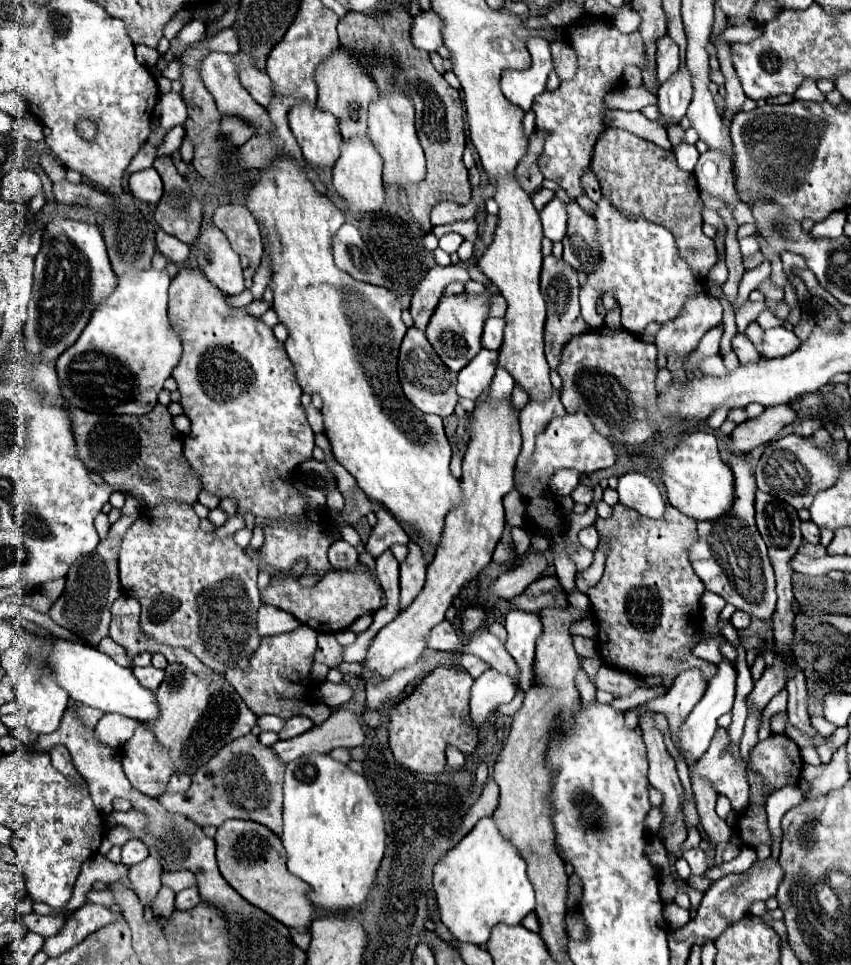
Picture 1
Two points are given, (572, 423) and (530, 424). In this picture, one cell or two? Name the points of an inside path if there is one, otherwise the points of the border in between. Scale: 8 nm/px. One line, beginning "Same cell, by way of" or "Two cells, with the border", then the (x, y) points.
Two cells, with the border (516, 474), (521, 470), (527, 469), (532, 463), (538, 434), (541, 434), (554, 418), (565, 416), (567, 413)

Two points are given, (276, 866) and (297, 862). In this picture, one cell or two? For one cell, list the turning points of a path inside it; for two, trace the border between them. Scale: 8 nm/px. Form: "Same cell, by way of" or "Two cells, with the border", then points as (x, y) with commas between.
Two cells, with the border (281, 837), (287, 854), (286, 866), (288, 867), (288, 872), (291, 872), (310, 886), (307, 897), (317, 911)

